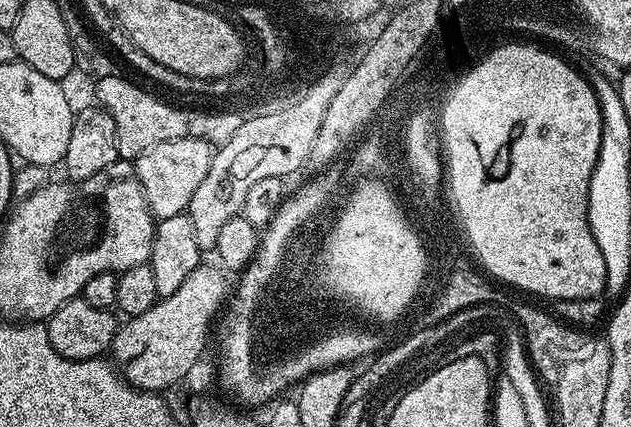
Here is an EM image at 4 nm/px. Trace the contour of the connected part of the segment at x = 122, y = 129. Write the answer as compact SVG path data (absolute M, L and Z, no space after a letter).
M121 73L104 76L93 83L97 105L109 112L116 124L118 156L122 160L139 158L145 150L156 144L187 137L190 132L190 114L180 107L141 90L134 82L121 78Z

